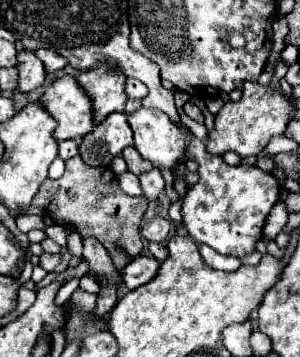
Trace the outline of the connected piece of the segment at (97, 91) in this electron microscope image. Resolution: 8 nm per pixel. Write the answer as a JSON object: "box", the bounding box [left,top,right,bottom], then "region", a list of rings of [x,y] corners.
{"box":[76,63,126,123],"region":[[[98,63],[98,67],[82,71],[76,81],[92,97],[96,123],[104,121],[114,111],[124,111],[126,75],[122,75],[122,71],[114,71],[114,67],[106,67],[106,63]]]}

